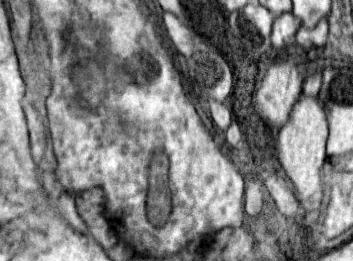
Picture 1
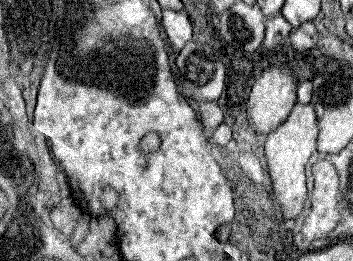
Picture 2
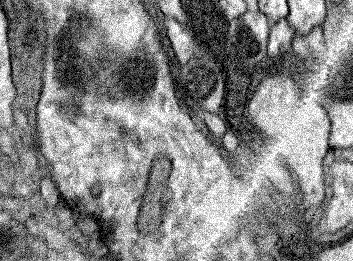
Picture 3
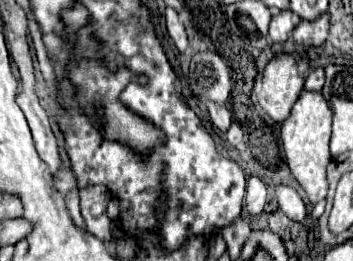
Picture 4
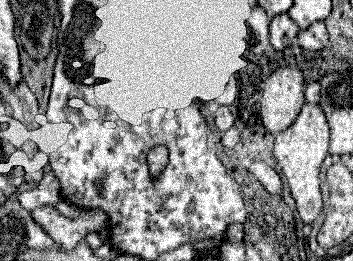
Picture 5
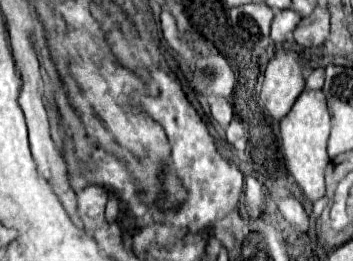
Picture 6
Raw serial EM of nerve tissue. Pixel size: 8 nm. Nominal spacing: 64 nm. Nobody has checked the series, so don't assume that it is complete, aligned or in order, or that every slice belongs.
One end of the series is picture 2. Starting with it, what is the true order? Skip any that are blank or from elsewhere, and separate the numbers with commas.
2, 5, 3, 1, 4, 6

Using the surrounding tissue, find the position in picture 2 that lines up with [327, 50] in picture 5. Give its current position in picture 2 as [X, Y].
[318, 48]

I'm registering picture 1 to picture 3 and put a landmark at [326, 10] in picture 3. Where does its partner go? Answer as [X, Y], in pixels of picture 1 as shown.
[332, 5]

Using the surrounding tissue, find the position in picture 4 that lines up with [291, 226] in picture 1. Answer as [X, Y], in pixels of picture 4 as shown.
[293, 224]

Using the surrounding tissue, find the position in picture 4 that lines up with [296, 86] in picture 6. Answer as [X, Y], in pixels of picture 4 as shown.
[297, 85]

